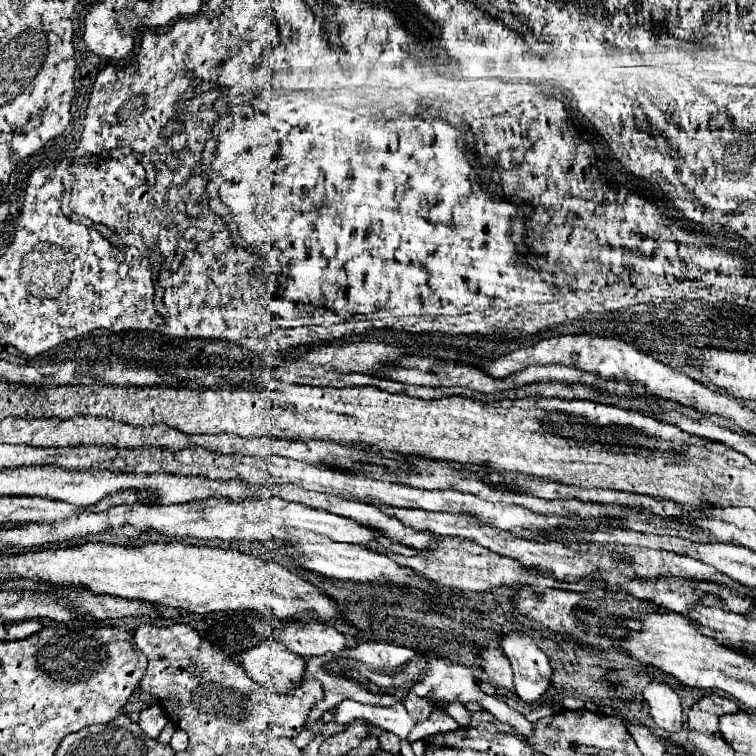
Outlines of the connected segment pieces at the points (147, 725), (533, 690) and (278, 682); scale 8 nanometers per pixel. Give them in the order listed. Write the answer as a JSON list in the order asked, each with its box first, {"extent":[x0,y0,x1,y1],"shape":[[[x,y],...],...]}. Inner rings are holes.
[{"extent":[139,704,167,738],"shape":[[[159,704],[151,706],[151,708],[145,708],[141,710],[141,716],[139,716],[139,726],[143,728],[143,732],[151,738],[159,738],[161,730],[165,728],[167,724],[167,714],[163,712],[163,708]]]},{"extent":[501,632,551,704],"shape":[[[507,632],[501,638],[501,650],[511,662],[515,694],[531,704],[551,686],[551,666],[535,640],[523,632]]]},{"extent":[239,640,305,692],"shape":[[[265,640],[239,654],[243,670],[253,682],[267,686],[275,692],[291,692],[299,686],[305,672],[305,660],[287,650],[283,642]]]}]

